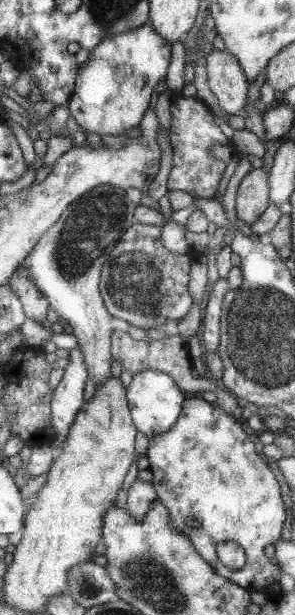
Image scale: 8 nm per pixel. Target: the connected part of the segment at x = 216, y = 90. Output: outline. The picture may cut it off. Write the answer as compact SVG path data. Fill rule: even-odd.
M213 50L205 57L207 84L227 114L239 115L248 99L247 78L238 60L226 50Z

